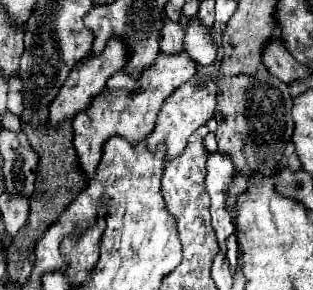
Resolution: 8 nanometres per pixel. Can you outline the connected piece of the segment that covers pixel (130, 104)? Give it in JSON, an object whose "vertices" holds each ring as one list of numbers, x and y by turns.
{"vertices":[[160,52,156,62,140,74,134,90,104,88,90,102,90,106,86,110,78,112,74,116,74,146,76,146,76,152,80,156,80,166,86,172,86,176,90,178,100,162,100,152,104,146,102,142,106,142,110,136,116,136,116,134,126,138,126,140,132,140,132,142,144,140,154,130,154,122,156,122,156,116,158,116,162,102,180,84,188,82,194,74,196,74,196,62,192,58,188,58,186,52,180,52,174,56]]}

